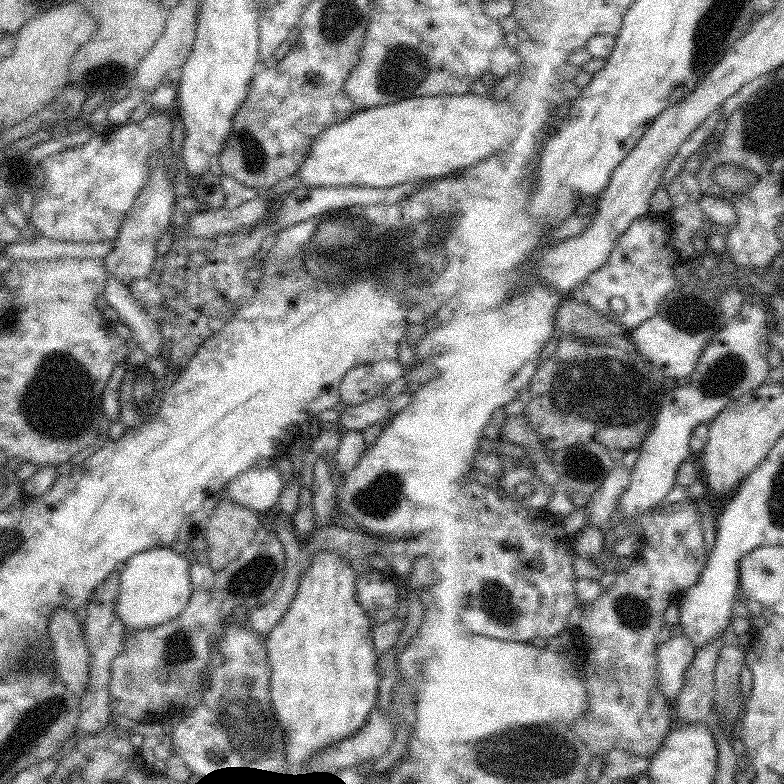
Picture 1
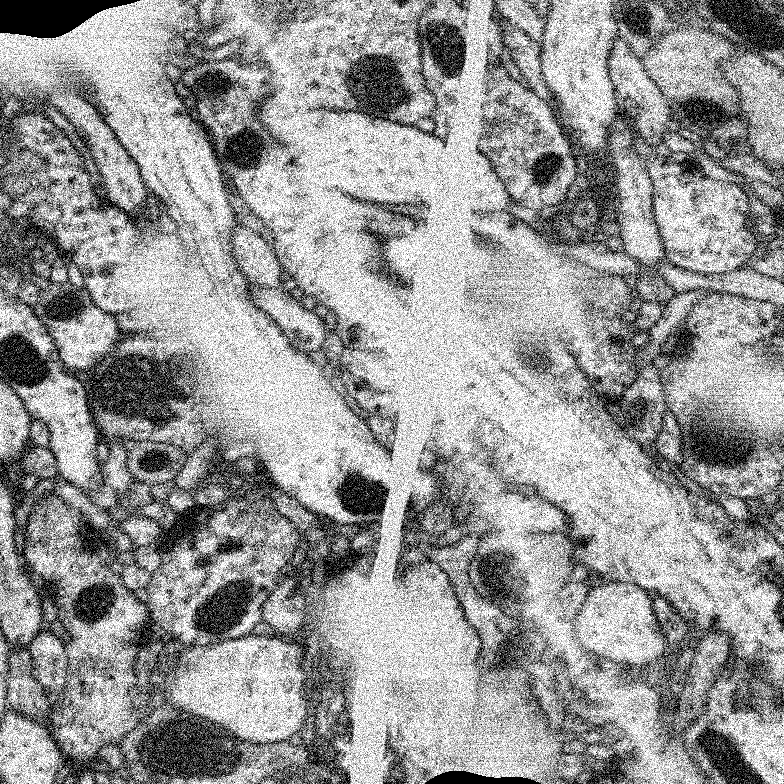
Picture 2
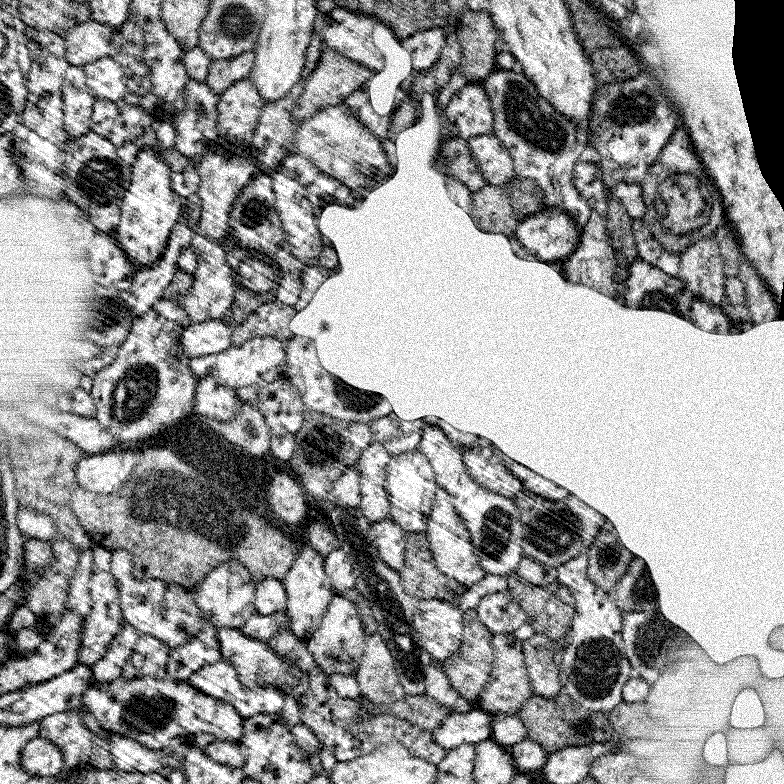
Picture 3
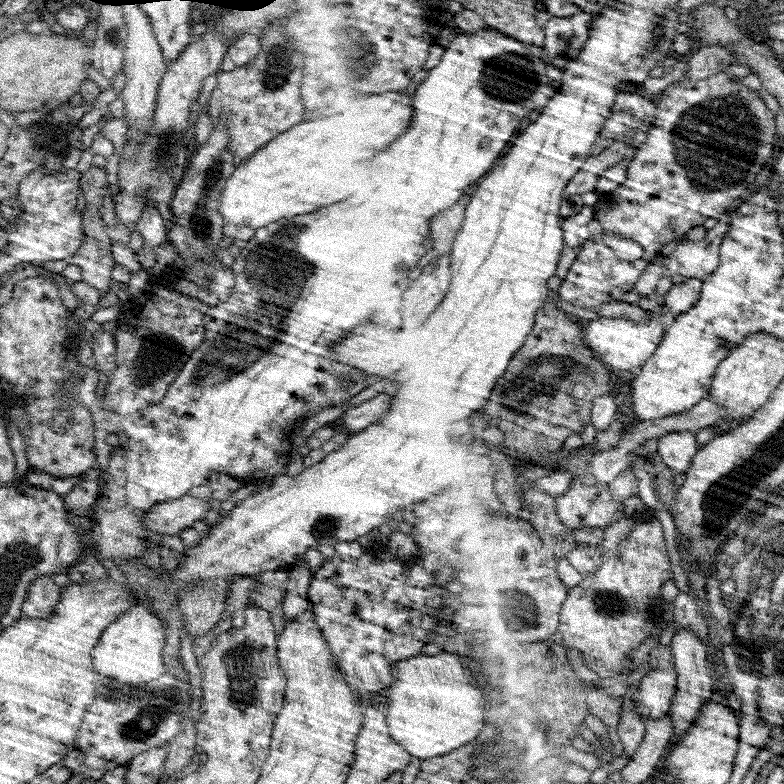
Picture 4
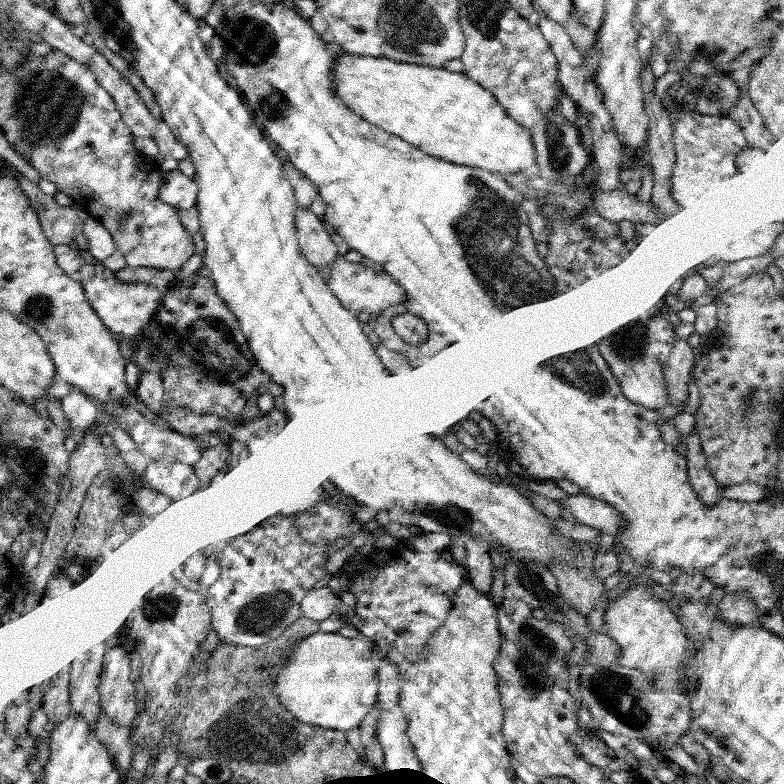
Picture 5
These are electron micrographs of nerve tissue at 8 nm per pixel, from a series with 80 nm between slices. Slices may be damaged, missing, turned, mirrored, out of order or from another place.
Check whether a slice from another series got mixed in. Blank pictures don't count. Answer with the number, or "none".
3

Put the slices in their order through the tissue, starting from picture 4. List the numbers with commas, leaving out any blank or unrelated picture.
4, 5, 2, 1

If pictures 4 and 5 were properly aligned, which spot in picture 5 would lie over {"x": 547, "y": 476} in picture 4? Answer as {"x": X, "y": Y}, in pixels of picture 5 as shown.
{"x": 203, "y": 442}

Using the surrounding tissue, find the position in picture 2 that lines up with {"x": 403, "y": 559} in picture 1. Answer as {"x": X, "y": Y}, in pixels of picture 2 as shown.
{"x": 332, "y": 548}

